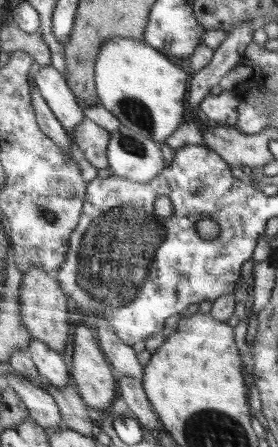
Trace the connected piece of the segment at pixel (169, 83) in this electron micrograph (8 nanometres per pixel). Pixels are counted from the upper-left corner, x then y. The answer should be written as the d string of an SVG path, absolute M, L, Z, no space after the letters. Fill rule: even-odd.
M112 36L100 48L94 72L100 106L110 110L121 125L163 144L185 122L182 100L186 98L188 74L145 41Z

